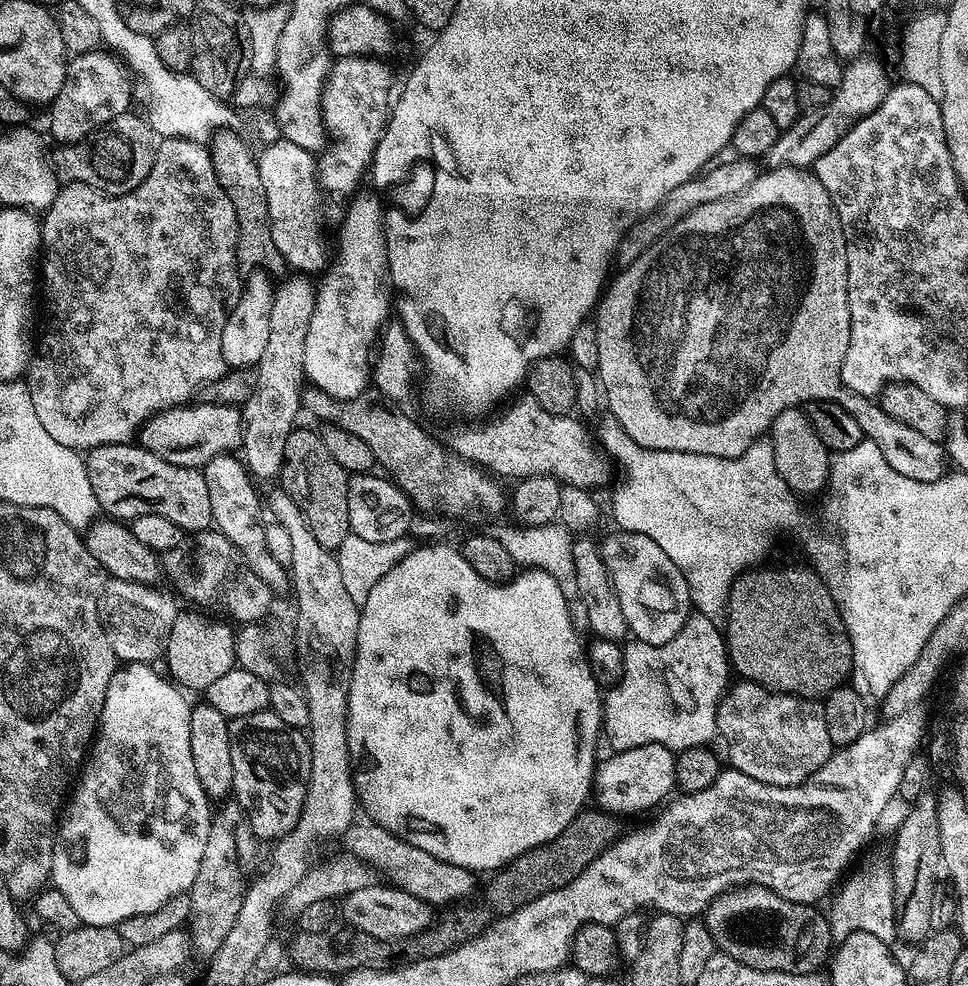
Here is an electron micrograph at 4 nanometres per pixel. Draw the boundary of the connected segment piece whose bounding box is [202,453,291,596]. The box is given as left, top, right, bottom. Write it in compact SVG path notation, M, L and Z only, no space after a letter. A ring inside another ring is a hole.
M231 453L215 456L202 470L210 495L213 525L243 554L250 570L265 582L275 595L280 596L286 590L289 591L291 577L283 561L280 562L270 550L264 524L264 504L252 484L253 479L243 461L234 457Z

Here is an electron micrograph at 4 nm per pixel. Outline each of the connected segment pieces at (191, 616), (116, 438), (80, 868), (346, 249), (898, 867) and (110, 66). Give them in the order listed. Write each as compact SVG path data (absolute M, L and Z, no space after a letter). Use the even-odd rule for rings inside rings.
M186 610L179 611L177 616L175 617L174 624L172 624L172 628L169 632L169 637L167 639L167 646L164 653L164 662L167 662L168 668L171 673L169 675L181 686L185 689L188 688L194 688L196 690L206 690L210 683L214 682L217 678L222 678L222 676L230 671L233 667L235 667L236 664L236 632L235 629L233 630L226 624L218 621L221 619L212 617L211 615L208 615L207 613L198 611L198 610L192 610L196 612L186 612Z
M182 137L161 139L156 146L150 174L146 174L144 181L133 192L109 196L85 184L64 184L61 187L54 202L43 213L40 226L42 292L48 295L56 332L50 333L48 340L41 344L39 341L38 351L33 355L26 373L34 410L54 442L62 442L62 446L77 450L97 448L99 444L127 444L152 417L167 412L169 408L187 405L195 397L198 388L224 376L226 365L222 358L222 330L228 321L228 313L238 302L242 287L242 269L236 262L236 239L239 233L234 202L226 198L226 190L222 190L218 174L214 174L211 151L199 140L184 140Z
M125 663L117 667L110 678L110 686L106 690L106 702L102 706L100 723L91 741L90 751L83 761L82 771L71 789L66 811L56 829L56 845L52 851L51 883L56 890L66 896L66 901L70 902L75 913L78 914L81 924L111 928L123 925L123 920L132 920L135 916L148 916L151 912L158 911L171 896L176 896L179 892L180 895L187 893L192 887L194 878L198 874L198 866L202 863L202 854L206 850L206 838L210 834L213 809L210 807L208 795L202 790L202 784L198 782L198 774L194 774L194 758L190 754L190 718L193 705L188 704L187 698L183 696L185 693L171 679L163 680L154 668L151 663Z
M363 192L351 197L352 205L340 224L336 253L333 256L331 253L330 263L322 272L324 277L319 277L314 315L310 317L310 330L306 330L304 373L315 387L339 400L352 400L369 387L370 361L373 359L378 337L389 323L388 311L391 308L393 311L394 308L392 275L388 269L388 243L384 237L384 212L380 208L378 197Z
M932 794L915 801L908 817L894 833L896 841L890 852L893 882L900 886L904 880L904 888L900 886L895 889L895 899L898 901L898 915L894 921L896 934L901 941L904 939L911 946L923 943L934 928L934 909L938 903L936 866L938 868L941 863L936 802L937 797Z
M97 50L69 59L62 90L58 90L58 94L52 100L52 113L48 116L48 128L52 131L57 145L77 144L95 128L109 124L111 120L125 115L131 109L128 107L132 104L133 77L125 65L115 58L117 59L111 51Z

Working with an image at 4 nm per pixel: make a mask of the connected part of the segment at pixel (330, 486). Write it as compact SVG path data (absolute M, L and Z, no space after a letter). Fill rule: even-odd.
M293 427L286 438L284 465L280 467L279 483L288 496L302 510L304 521L310 526L310 534L322 542L322 546L336 550L342 540L351 533L350 506L348 505L349 472L326 450L319 431Z

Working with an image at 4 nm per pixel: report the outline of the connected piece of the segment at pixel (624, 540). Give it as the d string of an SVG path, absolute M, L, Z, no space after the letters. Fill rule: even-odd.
M615 530L598 547L605 570L616 591L618 605L628 623L628 631L644 644L664 644L680 631L690 615L688 583L670 562L670 554L641 532Z

